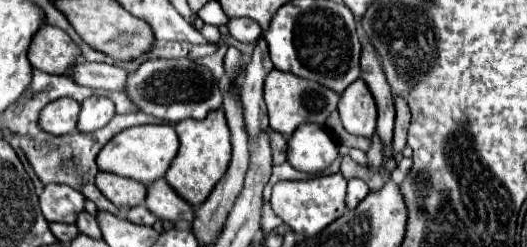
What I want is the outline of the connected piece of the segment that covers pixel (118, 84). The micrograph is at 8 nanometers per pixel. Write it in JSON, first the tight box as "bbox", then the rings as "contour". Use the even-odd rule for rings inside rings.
{"bbox":[67,63,127,91],"contour":[[[75,63],[67,71],[69,79],[91,89],[109,89],[109,91],[125,91],[127,71],[117,65],[107,63]]]}

